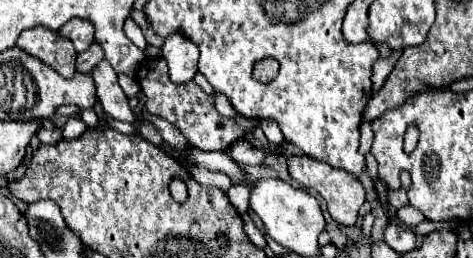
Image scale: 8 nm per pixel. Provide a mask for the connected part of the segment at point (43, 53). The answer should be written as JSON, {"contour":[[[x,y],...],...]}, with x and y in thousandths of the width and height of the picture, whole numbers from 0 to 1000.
{"contour":[[[89,101],[51,116],[34,155],[34,186],[89,233],[97,256],[114,264],[135,302],[152,302],[161,279],[161,194],[152,163],[144,163],[144,147],[127,147],[110,116],[97,116]]]}

